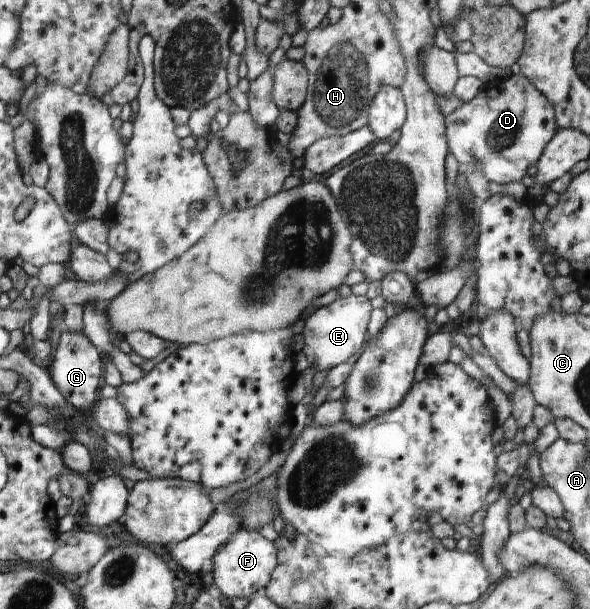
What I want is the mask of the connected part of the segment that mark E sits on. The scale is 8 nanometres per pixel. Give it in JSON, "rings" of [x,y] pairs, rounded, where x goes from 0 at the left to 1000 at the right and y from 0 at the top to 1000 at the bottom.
{"rings":[[[592,484],[581,491],[569,491],[561,501],[541,506],[532,516],[517,524],[514,550],[514,580],[520,596],[537,609],[558,609],[569,599],[588,593],[602,580],[608,580],[619,568],[620,550],[631,512],[629,496],[620,486]]]}

